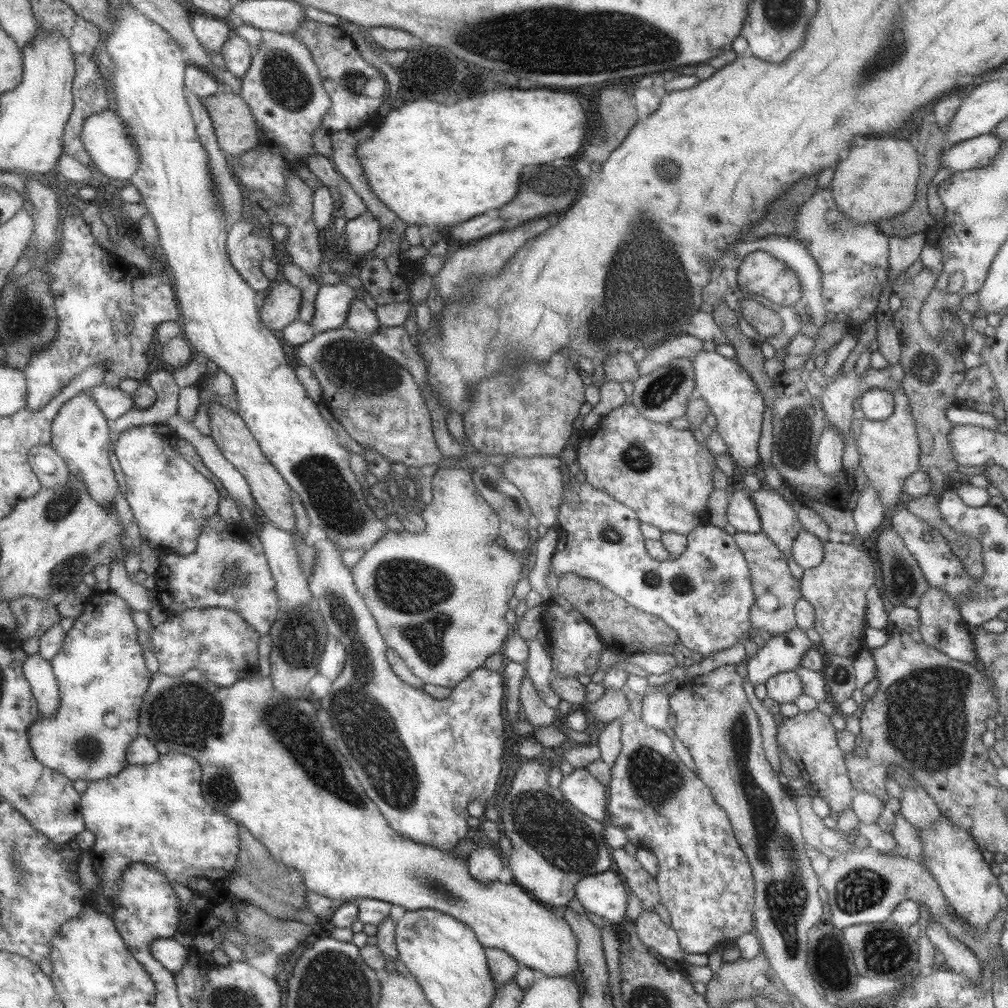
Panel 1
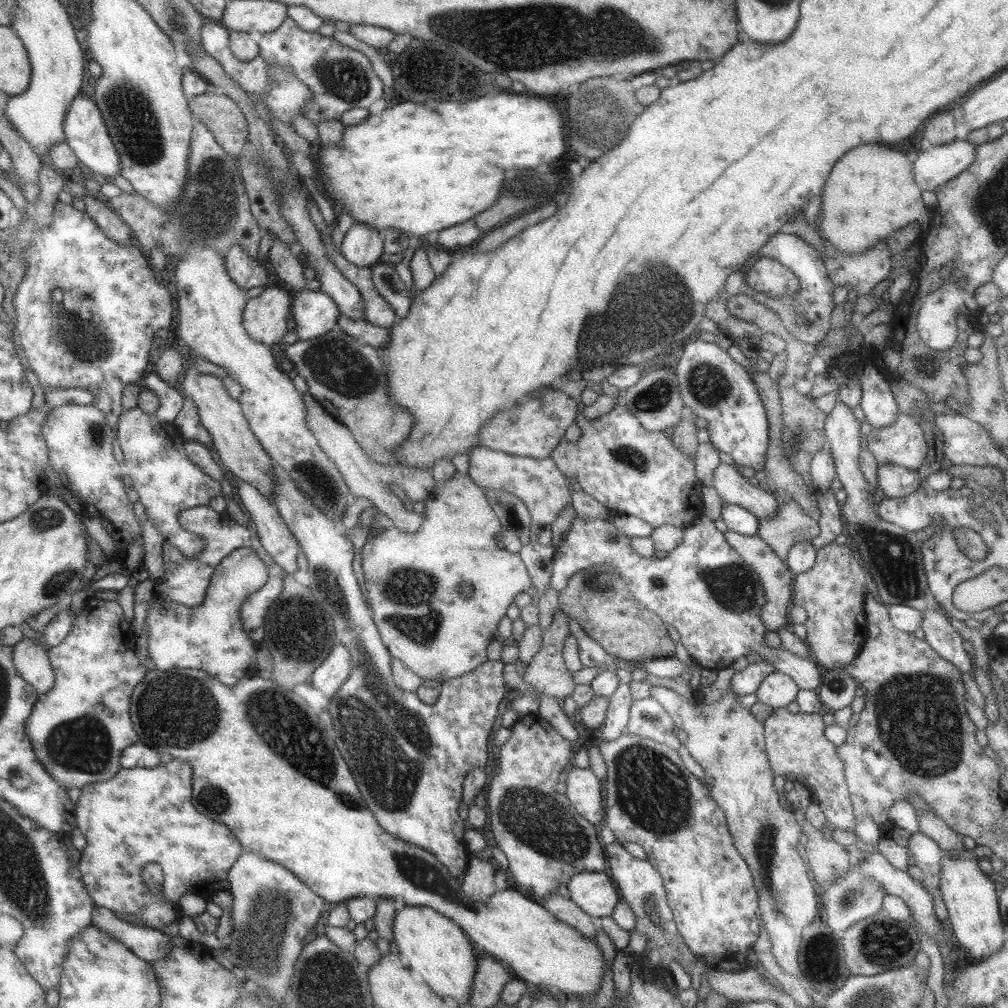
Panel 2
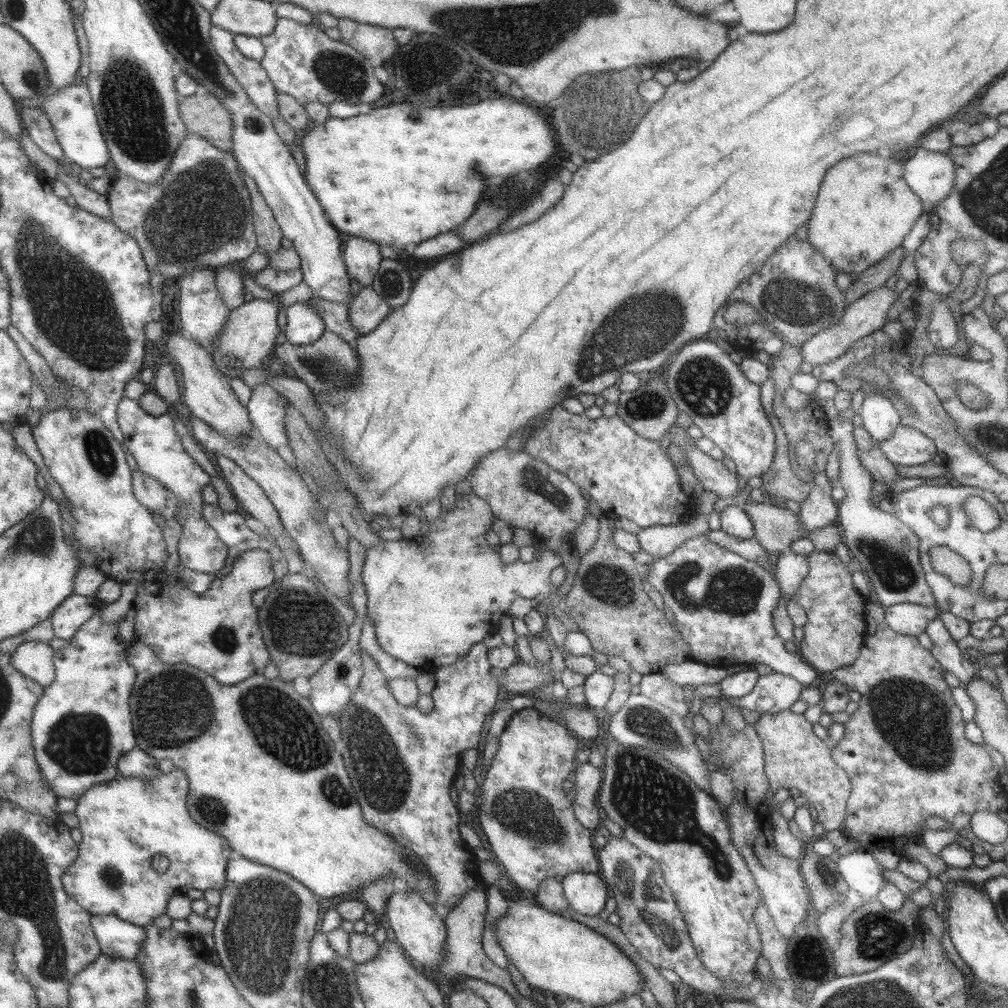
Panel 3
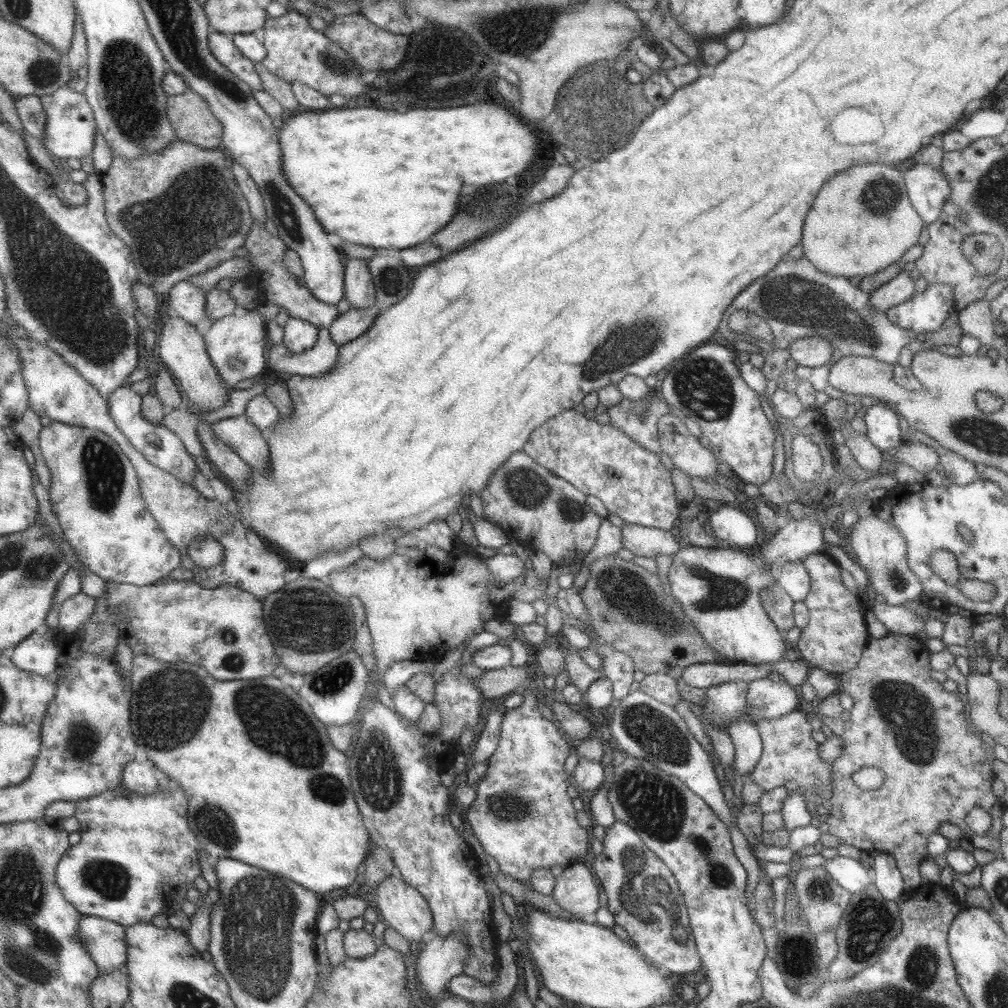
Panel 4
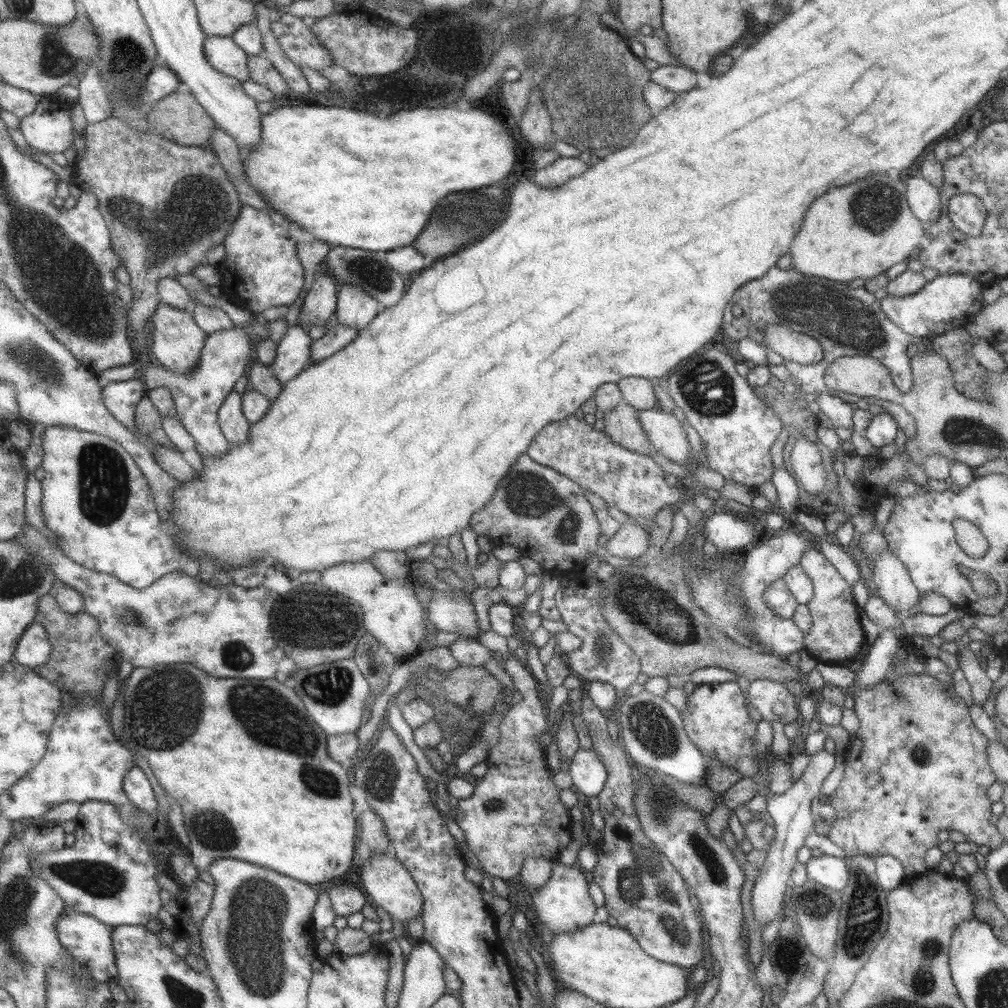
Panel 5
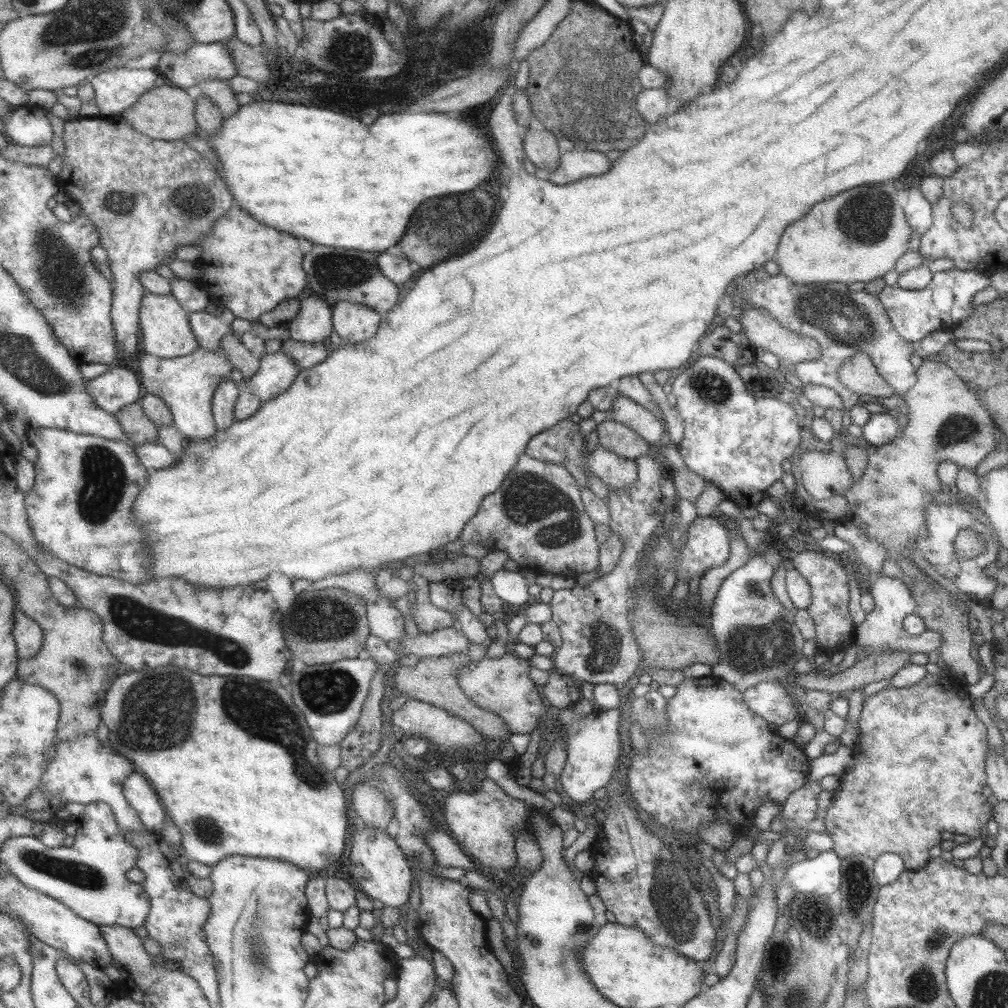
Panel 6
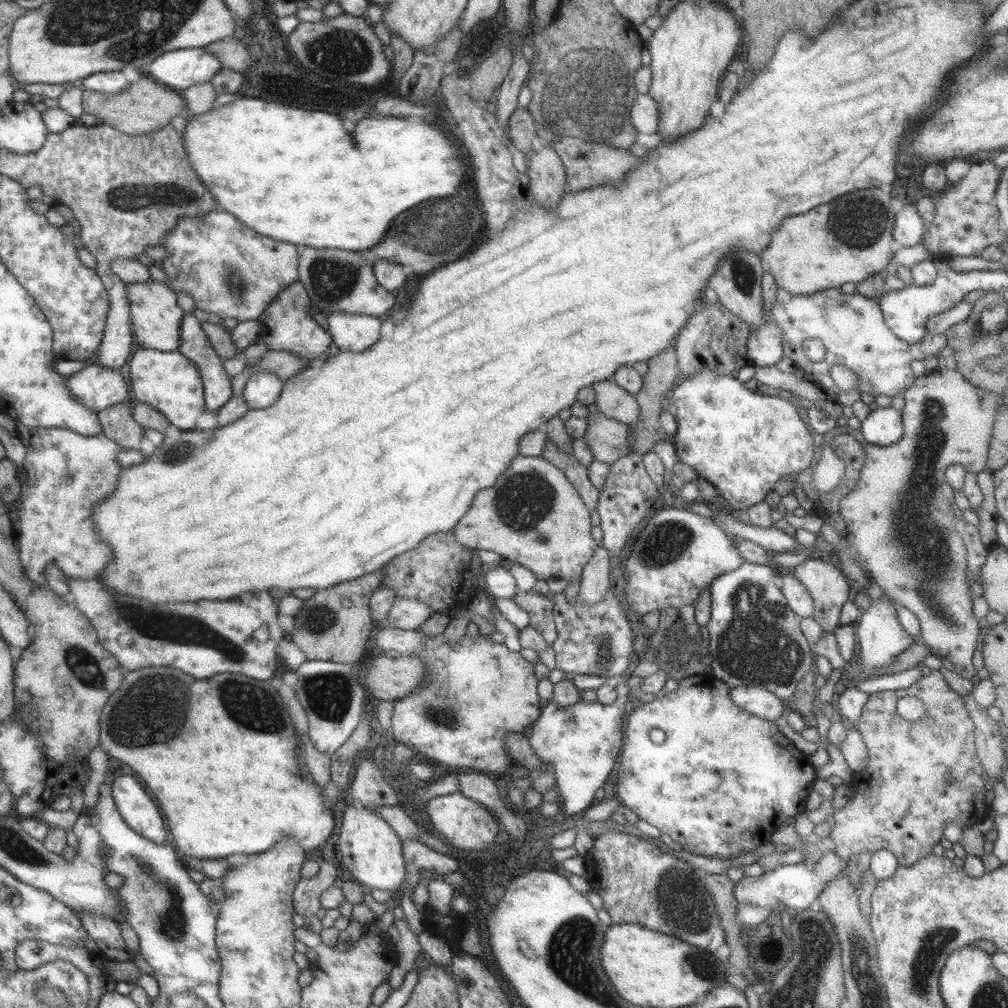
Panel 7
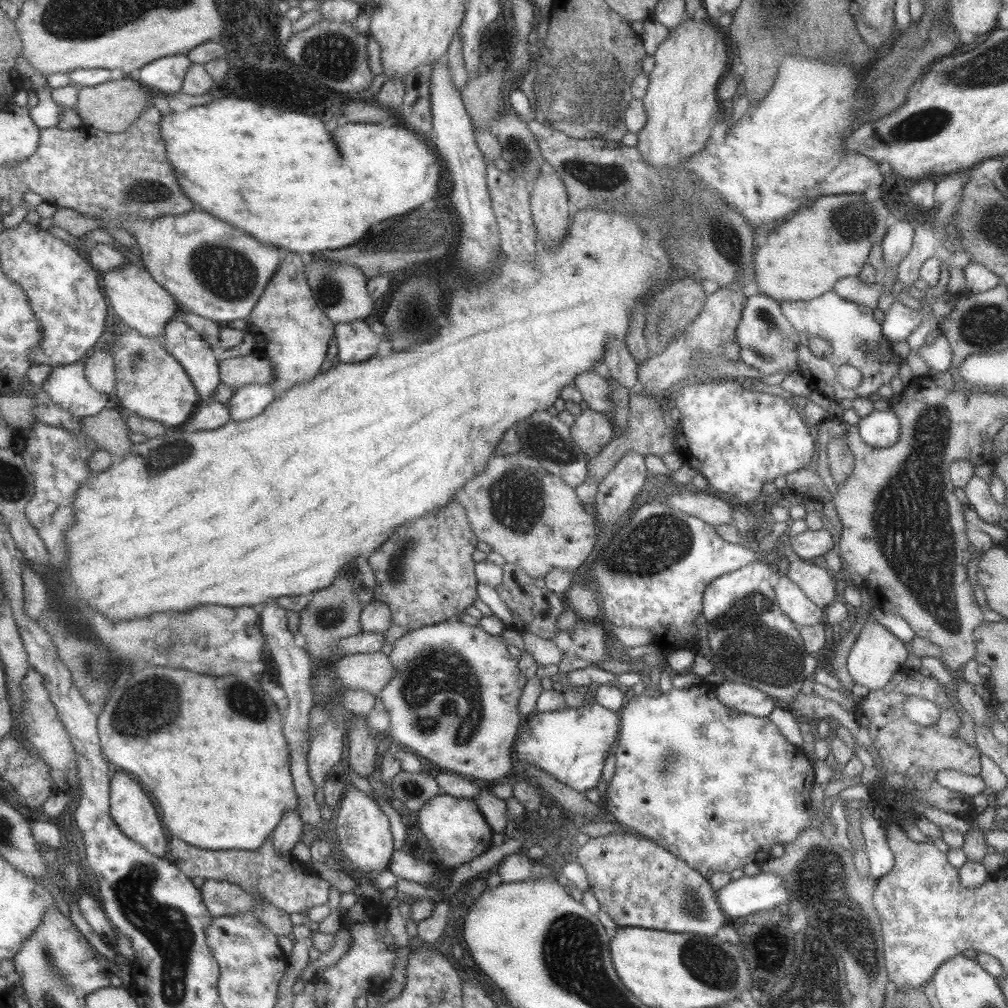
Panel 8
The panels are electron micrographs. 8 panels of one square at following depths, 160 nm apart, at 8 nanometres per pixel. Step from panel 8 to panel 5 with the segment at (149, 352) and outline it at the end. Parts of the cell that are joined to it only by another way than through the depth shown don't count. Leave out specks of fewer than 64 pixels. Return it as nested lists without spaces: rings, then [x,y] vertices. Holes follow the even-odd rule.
[[[237,326],[209,336],[202,350],[200,363],[188,373],[180,373],[163,365],[151,366],[147,373],[144,373],[143,382],[147,389],[163,387],[172,392],[178,410],[176,417],[193,435],[203,455],[219,456],[233,446],[233,443],[222,435],[217,412],[222,406],[222,400],[234,390],[234,384],[241,378],[243,364],[247,360],[249,350],[251,350],[251,344],[245,336],[245,331]]]

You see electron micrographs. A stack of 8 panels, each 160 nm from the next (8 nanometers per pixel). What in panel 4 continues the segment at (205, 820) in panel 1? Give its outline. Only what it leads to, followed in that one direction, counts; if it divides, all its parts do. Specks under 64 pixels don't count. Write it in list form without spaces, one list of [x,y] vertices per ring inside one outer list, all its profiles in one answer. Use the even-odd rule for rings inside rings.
[[[124,784],[120,786],[119,788],[116,788],[115,790],[110,790],[109,792],[104,792],[103,794],[100,794],[99,796],[92,796],[91,798],[87,799],[81,799],[81,801],[78,802],[78,808],[76,812],[76,818],[78,822],[80,823],[80,829],[79,833],[81,834],[80,841],[73,845],[69,851],[67,851],[67,854],[63,856],[63,858],[59,861],[56,875],[58,880],[58,885],[62,888],[63,894],[66,896],[66,899],[71,901],[71,904],[75,905],[75,908],[79,909],[79,912],[82,912],[84,915],[89,916],[98,916],[99,918],[104,918],[105,920],[112,920],[113,922],[116,922],[117,924],[122,924],[125,927],[130,927],[139,923],[150,923],[157,914],[161,914],[165,912],[166,907],[169,905],[169,903],[173,900],[173,898],[176,898],[177,889],[179,888],[179,884],[189,884],[189,886],[194,886],[195,882],[197,880],[201,880],[201,862],[199,862],[199,850],[204,850],[204,848],[201,848],[202,844],[199,842],[199,839],[197,836],[195,836],[195,833],[191,830],[190,824],[187,824],[187,808],[189,808],[189,800],[187,800],[187,796],[185,796],[185,792],[181,790],[181,788],[171,788],[171,785],[168,787],[167,790],[164,791],[157,791],[154,792],[154,794],[137,794],[136,792],[133,792],[130,788],[127,788]]]

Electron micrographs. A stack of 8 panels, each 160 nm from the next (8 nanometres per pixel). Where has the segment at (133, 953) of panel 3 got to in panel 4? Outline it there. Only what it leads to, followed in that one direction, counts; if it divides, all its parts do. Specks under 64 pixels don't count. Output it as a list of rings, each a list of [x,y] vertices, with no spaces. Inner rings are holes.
[[[84,915],[79,932],[85,949],[103,974],[125,967],[129,958],[126,927],[98,916]]]

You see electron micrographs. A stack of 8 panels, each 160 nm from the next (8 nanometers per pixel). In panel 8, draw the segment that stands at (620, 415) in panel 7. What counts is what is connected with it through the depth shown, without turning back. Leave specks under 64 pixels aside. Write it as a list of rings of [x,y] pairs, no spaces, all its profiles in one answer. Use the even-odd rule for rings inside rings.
[[[593,370],[580,372],[573,377],[572,385],[577,387],[589,409],[605,414],[612,411],[612,402],[608,395],[610,386],[605,378]]]

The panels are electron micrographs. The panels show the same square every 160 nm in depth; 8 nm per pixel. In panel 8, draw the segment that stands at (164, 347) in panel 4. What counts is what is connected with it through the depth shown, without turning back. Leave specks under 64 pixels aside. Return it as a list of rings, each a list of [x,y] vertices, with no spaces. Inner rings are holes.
[[[129,262],[127,266],[123,266],[119,270],[103,274],[102,280],[104,282],[103,289],[108,296],[113,317],[119,318],[127,326],[135,328],[145,338],[153,338],[153,340],[164,342],[167,324],[171,324],[171,320],[182,310],[173,294],[162,284],[159,284],[159,281],[156,281],[146,268],[137,266],[133,262]]]

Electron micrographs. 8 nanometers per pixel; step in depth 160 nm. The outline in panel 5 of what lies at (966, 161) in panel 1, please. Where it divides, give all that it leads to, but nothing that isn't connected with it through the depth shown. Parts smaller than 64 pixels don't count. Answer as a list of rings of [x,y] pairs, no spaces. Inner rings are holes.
[[[920,174],[911,176],[907,182],[904,182],[907,205],[915,219],[922,226],[935,223],[941,214],[941,203],[939,203],[939,190],[929,184]]]

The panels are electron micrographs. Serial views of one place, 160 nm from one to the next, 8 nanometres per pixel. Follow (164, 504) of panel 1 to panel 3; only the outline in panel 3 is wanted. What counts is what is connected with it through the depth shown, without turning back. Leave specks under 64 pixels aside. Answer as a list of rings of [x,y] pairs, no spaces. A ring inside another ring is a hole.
[[[125,397],[118,406],[118,421],[126,439],[123,444],[131,452],[137,462],[138,469],[147,476],[155,477],[180,498],[180,512],[176,521],[181,521],[183,534],[180,539],[180,556],[182,563],[197,572],[217,572],[227,567],[227,547],[217,538],[215,528],[203,518],[203,489],[212,484],[209,475],[191,456],[183,444],[176,429],[173,411],[161,416],[153,416],[142,407],[138,400]]]

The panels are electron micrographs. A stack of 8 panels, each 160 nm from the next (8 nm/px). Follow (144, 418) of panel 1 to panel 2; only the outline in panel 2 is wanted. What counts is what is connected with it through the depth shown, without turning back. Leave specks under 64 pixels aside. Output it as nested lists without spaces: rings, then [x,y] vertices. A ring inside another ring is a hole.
[[[156,372],[149,373],[144,378],[144,383],[147,389],[156,392],[160,396],[162,402],[161,408],[154,415],[157,415],[162,422],[175,422],[184,407],[185,396],[183,392],[176,390]]]

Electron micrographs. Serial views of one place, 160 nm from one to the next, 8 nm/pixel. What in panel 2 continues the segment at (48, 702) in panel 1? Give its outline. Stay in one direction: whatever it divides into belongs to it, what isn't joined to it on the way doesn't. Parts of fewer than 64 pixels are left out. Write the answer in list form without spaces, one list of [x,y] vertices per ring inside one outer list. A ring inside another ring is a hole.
[[[24,637],[14,647],[14,663],[23,678],[33,685],[40,695],[47,695],[56,686],[56,674],[45,645]]]

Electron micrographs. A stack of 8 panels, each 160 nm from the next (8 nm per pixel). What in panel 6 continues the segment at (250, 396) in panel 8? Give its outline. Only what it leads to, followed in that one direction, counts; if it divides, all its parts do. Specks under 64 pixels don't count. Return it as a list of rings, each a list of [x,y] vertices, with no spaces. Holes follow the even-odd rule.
[[[280,349],[260,358],[258,369],[247,379],[249,392],[265,402],[285,392],[299,368]]]

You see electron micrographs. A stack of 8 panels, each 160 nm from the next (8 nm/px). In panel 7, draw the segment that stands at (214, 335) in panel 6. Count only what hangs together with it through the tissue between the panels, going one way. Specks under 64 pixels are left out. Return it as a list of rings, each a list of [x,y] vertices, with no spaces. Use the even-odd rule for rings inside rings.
[[[186,313],[181,333],[183,342],[179,351],[200,368],[206,388],[207,406],[215,412],[232,397],[231,377],[225,372],[221,357],[215,352],[214,345],[203,329],[203,323],[197,320],[195,314]]]

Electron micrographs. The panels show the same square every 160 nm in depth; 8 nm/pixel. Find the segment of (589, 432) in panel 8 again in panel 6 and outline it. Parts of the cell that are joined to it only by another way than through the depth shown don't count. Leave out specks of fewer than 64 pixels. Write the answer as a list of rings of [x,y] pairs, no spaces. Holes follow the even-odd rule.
[[[606,418],[596,424],[594,430],[598,436],[598,446],[609,452],[629,459],[639,455],[651,456],[648,452],[650,443],[620,422]]]

